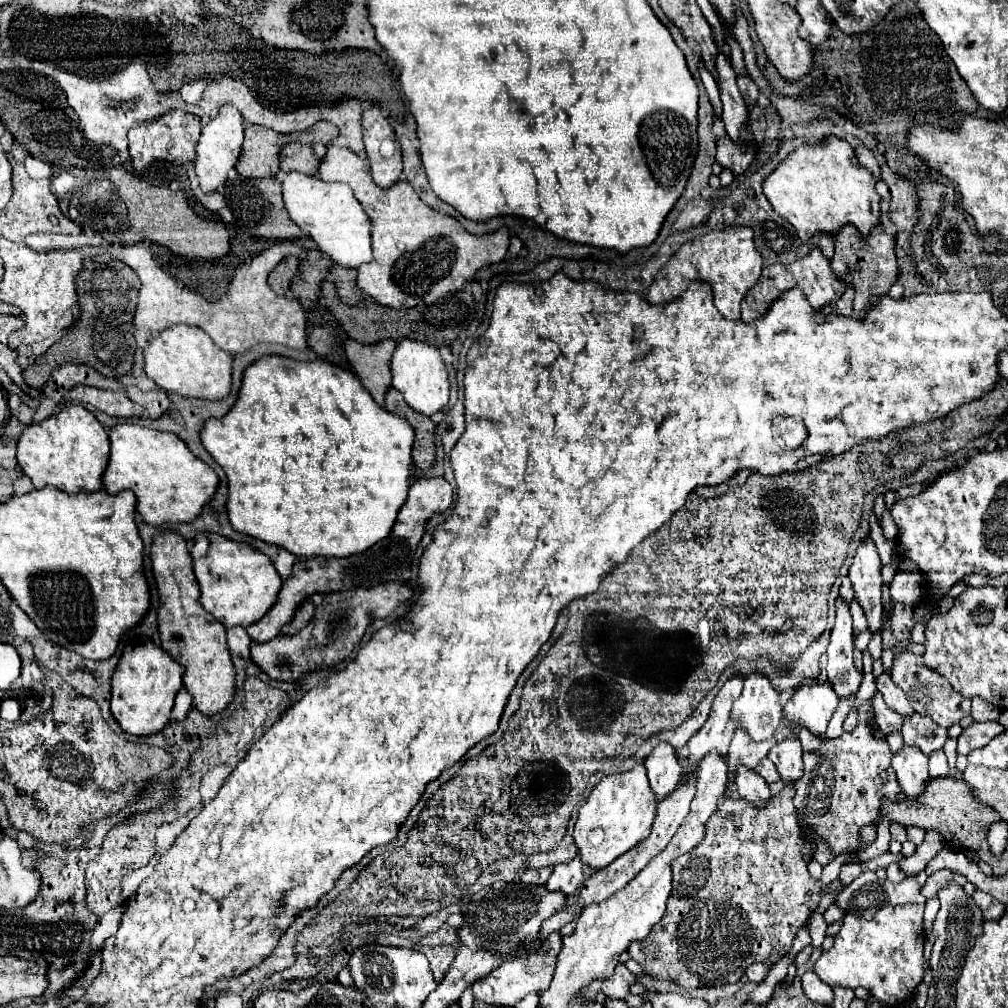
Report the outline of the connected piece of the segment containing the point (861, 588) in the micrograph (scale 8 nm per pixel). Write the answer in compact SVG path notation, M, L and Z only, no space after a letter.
M864 537L856 549L848 577L854 587L854 597L868 617L868 629L876 633L882 627L882 577L880 555L870 537Z

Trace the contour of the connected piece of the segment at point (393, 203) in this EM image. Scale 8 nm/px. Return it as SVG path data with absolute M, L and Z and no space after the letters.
M330 143L326 155L320 159L318 177L322 181L348 183L372 219L374 259L358 267L358 287L380 305L394 309L430 305L446 293L460 291L480 267L502 261L508 251L510 233L506 225L494 233L474 235L458 219L422 203L408 181L396 181L390 189L378 187L370 177L368 159L348 147Z

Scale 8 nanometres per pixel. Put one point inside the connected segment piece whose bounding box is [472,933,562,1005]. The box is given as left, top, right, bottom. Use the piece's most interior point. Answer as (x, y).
(513, 980)

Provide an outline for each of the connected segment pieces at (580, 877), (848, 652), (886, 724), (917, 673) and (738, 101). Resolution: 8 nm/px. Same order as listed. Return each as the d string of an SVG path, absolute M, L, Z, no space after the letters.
M574 857L574 861L568 861L566 865L556 865L554 873L546 881L550 891L564 891L568 897L578 889L578 885L584 881L584 871L582 871L582 861Z
M842 597L836 599L836 623L830 633L830 645L828 645L828 665L826 673L832 681L834 691L840 697L846 697L850 693L856 693L862 681L862 675L854 669L852 661L852 615L848 603L842 601Z
M874 693L872 697L872 707L874 707L874 717L878 727L882 729L884 735L888 735L894 729L902 727L902 717L898 717L898 713L894 713L884 701L882 701L882 693Z
M910 651L898 653L894 657L894 665L892 665L890 677L894 679L896 685L900 685L904 689L912 709L916 713L922 713L922 715L930 715L940 727L948 729L954 723L960 723L962 717L970 715L972 699L970 697L962 697L958 691L954 691L954 687L946 681L946 677L942 677L940 673L934 673L934 669L930 669L924 663L922 655L916 655L916 653L910 653Z
M718 53L716 59L716 73L718 73L718 87L720 87L720 101L722 101L722 119L726 123L726 133L732 141L740 139L740 127L748 121L748 109L742 101L740 89L736 85L736 73L724 53Z

